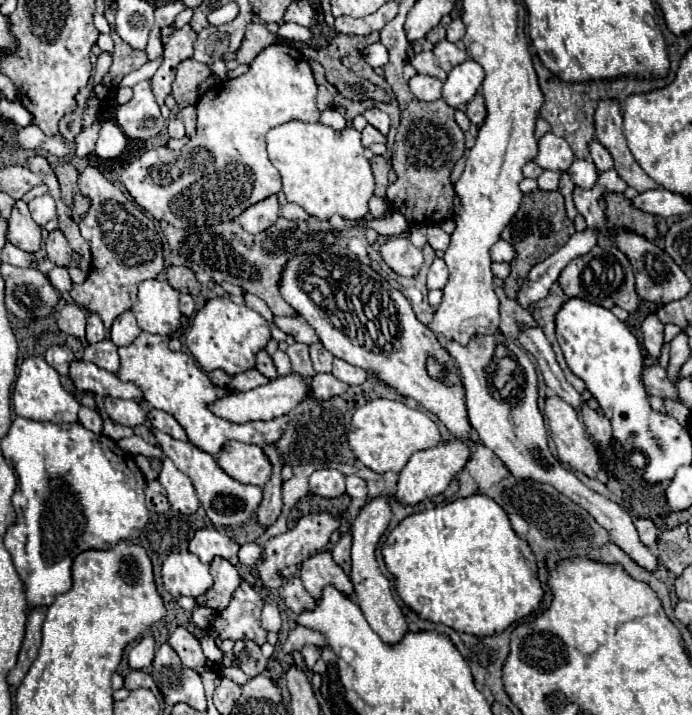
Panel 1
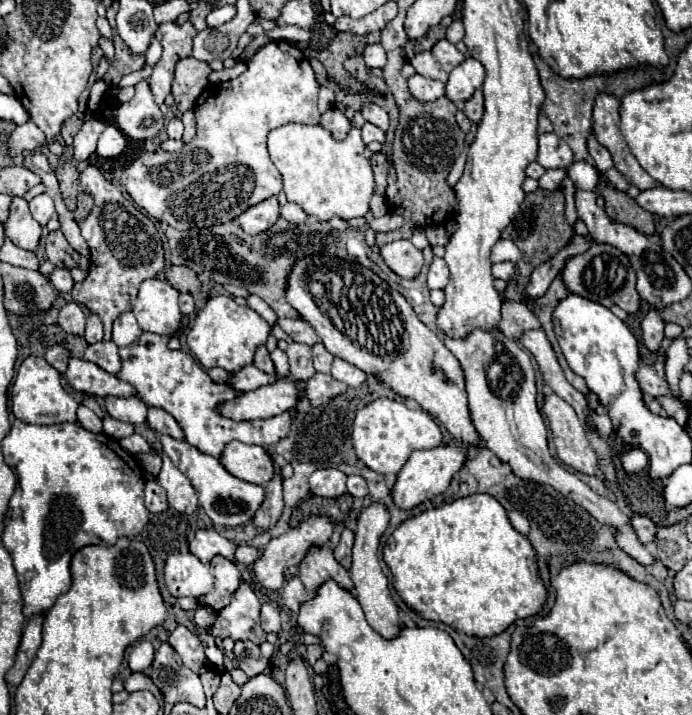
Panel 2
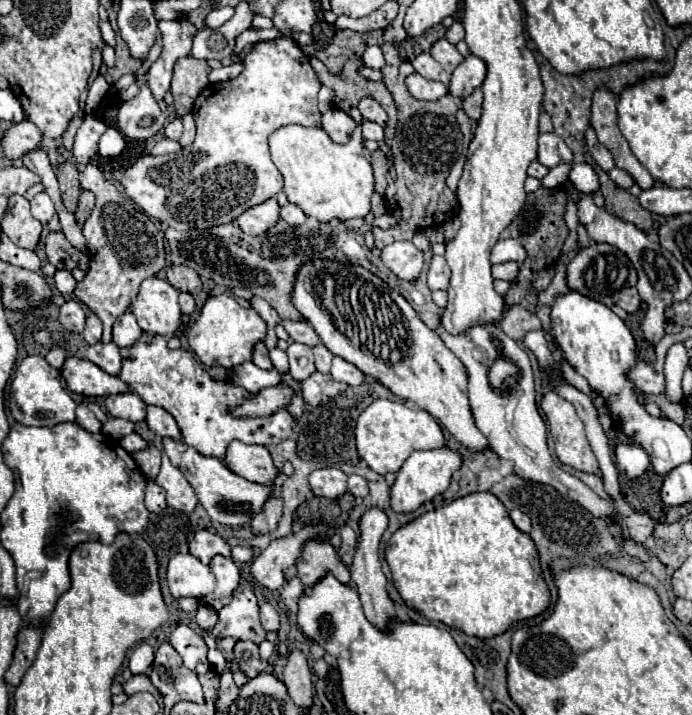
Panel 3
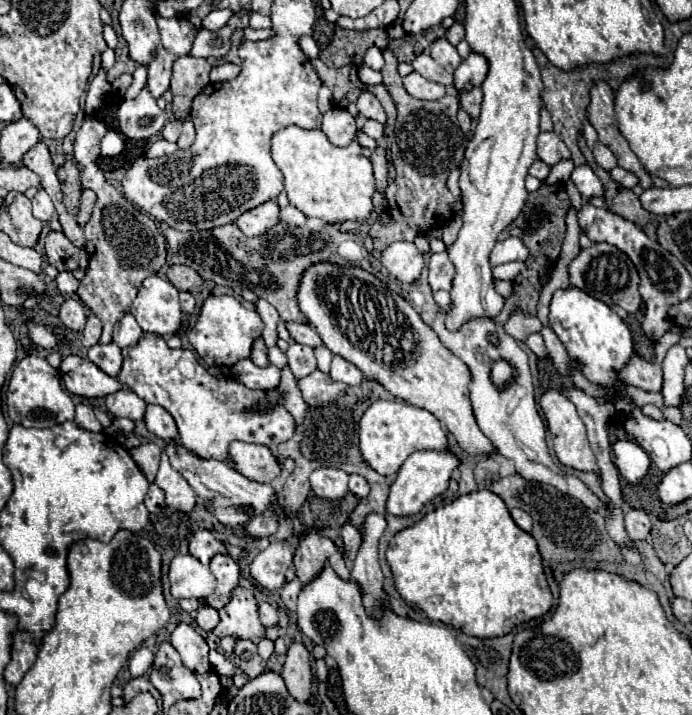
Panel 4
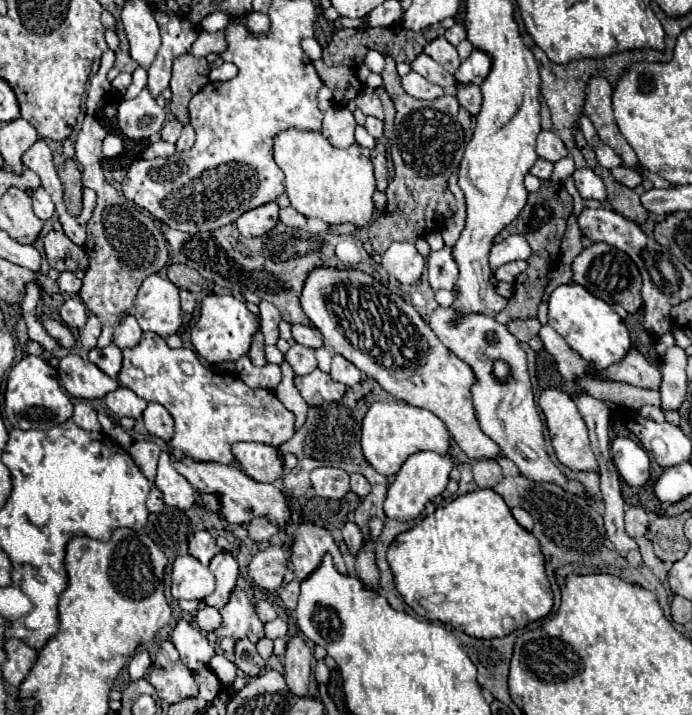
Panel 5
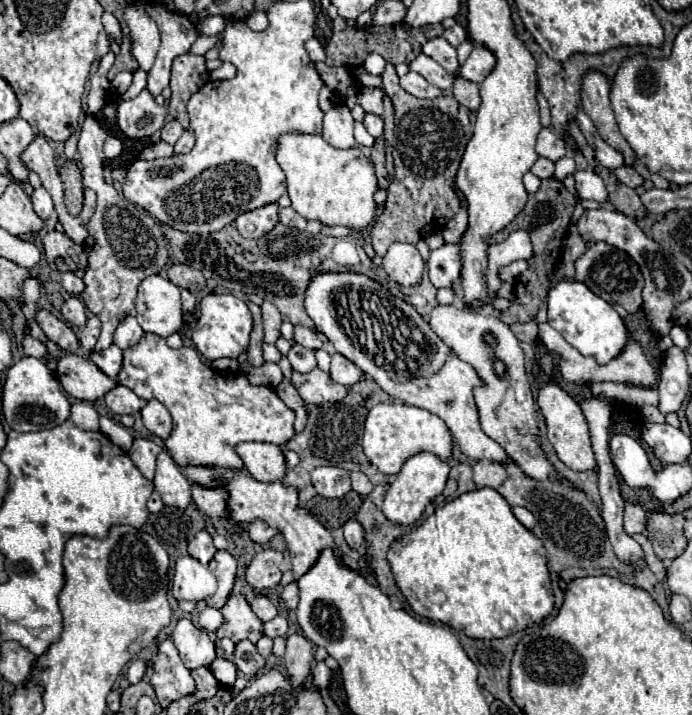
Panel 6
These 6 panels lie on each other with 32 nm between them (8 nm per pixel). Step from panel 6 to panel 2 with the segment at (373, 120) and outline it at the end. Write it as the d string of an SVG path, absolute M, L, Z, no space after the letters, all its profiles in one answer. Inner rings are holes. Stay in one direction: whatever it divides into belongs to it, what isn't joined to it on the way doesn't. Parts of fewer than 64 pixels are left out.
M366 122L364 126L362 126L362 140L364 140L364 144L370 144L370 142L386 142L386 136L384 136L384 132L380 132L380 128L376 128L374 124L370 124L370 122Z

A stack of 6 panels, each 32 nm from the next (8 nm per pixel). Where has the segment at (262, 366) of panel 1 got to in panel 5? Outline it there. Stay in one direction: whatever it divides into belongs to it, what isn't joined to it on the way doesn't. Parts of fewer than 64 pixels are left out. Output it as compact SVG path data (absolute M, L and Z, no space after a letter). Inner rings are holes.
M258 332L258 334L254 336L254 340L252 340L248 358L252 360L254 366L266 366L266 364L268 364L268 362L266 362L266 356L264 356L264 338L262 338L260 332Z

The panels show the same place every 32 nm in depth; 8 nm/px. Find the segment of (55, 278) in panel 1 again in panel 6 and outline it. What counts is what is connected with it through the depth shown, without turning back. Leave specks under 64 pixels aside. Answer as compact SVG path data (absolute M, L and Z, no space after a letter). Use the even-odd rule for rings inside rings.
M64 272L60 278L60 286L68 292L68 294L80 294L84 290L84 282L74 274L74 272Z

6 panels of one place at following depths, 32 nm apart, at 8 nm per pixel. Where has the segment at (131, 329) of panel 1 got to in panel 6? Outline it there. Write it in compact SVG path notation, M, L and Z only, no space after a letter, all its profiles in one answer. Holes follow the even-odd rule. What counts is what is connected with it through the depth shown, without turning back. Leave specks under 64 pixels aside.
M126 316L120 324L118 324L118 328L116 328L116 332L114 332L114 344L118 346L118 348L130 348L130 346L134 346L134 344L138 344L138 340L142 338L142 334L144 334L144 330L140 328L140 324L136 322L136 318L134 316Z

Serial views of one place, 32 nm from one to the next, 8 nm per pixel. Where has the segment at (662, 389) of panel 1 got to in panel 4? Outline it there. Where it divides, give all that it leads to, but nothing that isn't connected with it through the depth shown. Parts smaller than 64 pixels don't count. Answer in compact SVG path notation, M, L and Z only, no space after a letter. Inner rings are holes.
M640 356L632 358L632 364L628 364L628 368L624 368L624 372L620 372L620 376L624 376L624 380L636 388L642 388L646 392L662 392L662 368L654 368L650 362L642 360Z

